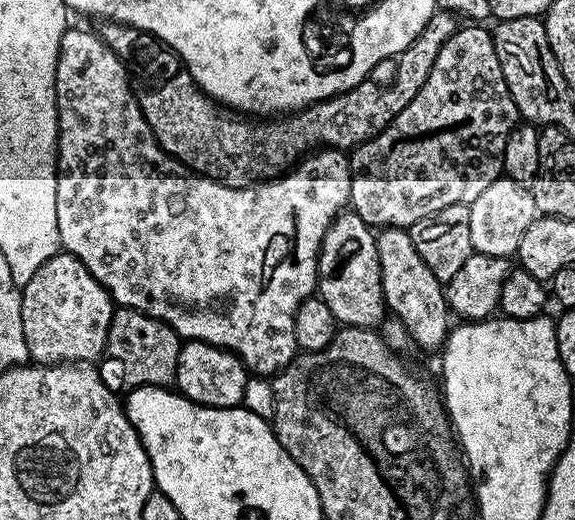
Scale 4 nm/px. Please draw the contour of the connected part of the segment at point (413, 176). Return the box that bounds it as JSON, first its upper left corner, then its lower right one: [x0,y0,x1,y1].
[350,25,517,229]

